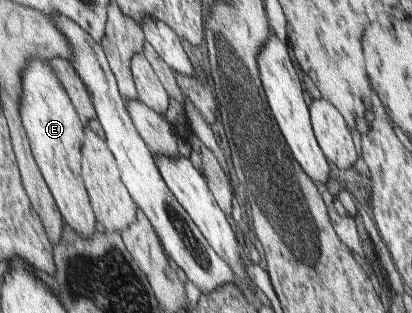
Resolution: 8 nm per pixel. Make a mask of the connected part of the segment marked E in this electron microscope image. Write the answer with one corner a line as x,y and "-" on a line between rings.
33,58
23,72
21,118
37,164
59,205
64,222
85,240
95,232
95,214
89,204
83,176
83,147
87,125
50,62

